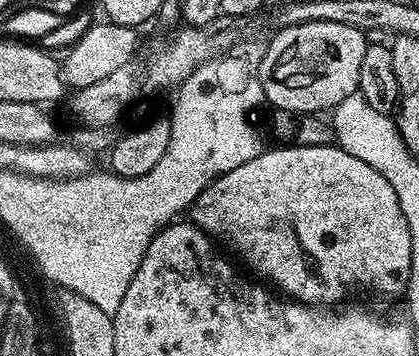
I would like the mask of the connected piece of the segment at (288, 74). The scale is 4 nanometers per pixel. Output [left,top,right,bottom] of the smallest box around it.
[260,22,368,114]

